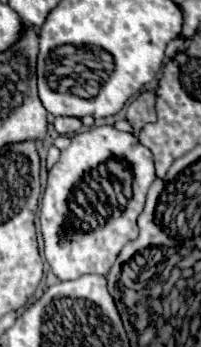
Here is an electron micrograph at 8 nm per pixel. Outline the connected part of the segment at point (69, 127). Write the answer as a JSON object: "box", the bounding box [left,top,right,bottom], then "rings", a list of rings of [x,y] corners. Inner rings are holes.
{"box":[54,118,82,136],"rings":[[[56,118],[54,120],[54,128],[56,128],[58,134],[72,136],[72,134],[82,130],[82,120],[80,118]]]}

